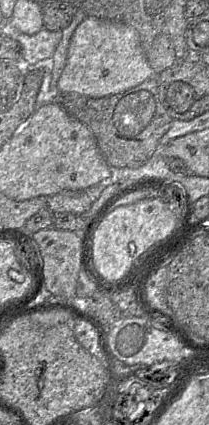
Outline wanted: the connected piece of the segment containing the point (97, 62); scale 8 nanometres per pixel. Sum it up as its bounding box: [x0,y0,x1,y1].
[58,16,154,98]

